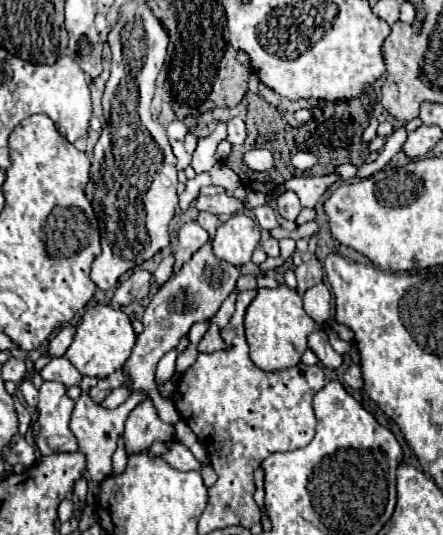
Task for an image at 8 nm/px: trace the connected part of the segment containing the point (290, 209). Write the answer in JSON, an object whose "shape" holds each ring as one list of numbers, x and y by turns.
{"shape":[[285,192,283,196,279,196,277,208,279,208,279,214,291,222,295,222,295,218,301,212,301,204,299,204,299,198,295,196,295,192]]}

